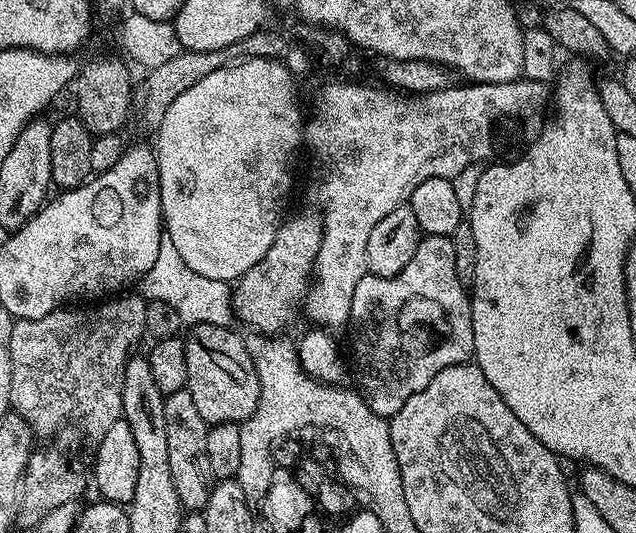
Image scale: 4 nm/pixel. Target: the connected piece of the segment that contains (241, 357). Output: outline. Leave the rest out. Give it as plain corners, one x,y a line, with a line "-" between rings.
197,323
185,334
185,389
193,396
193,405
201,412
201,420
211,426
238,422
242,424
253,412
261,396
261,384
257,380
257,368
249,356
249,348
241,333
234,334
231,326

